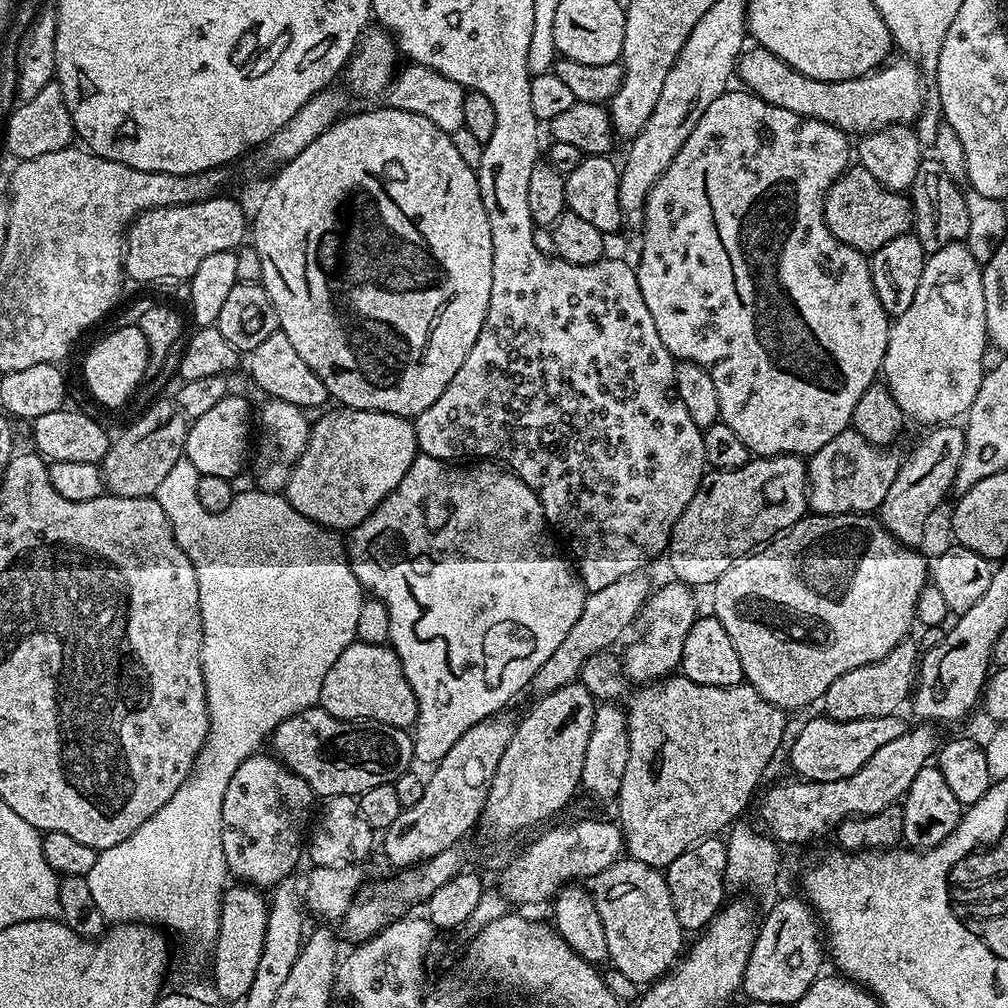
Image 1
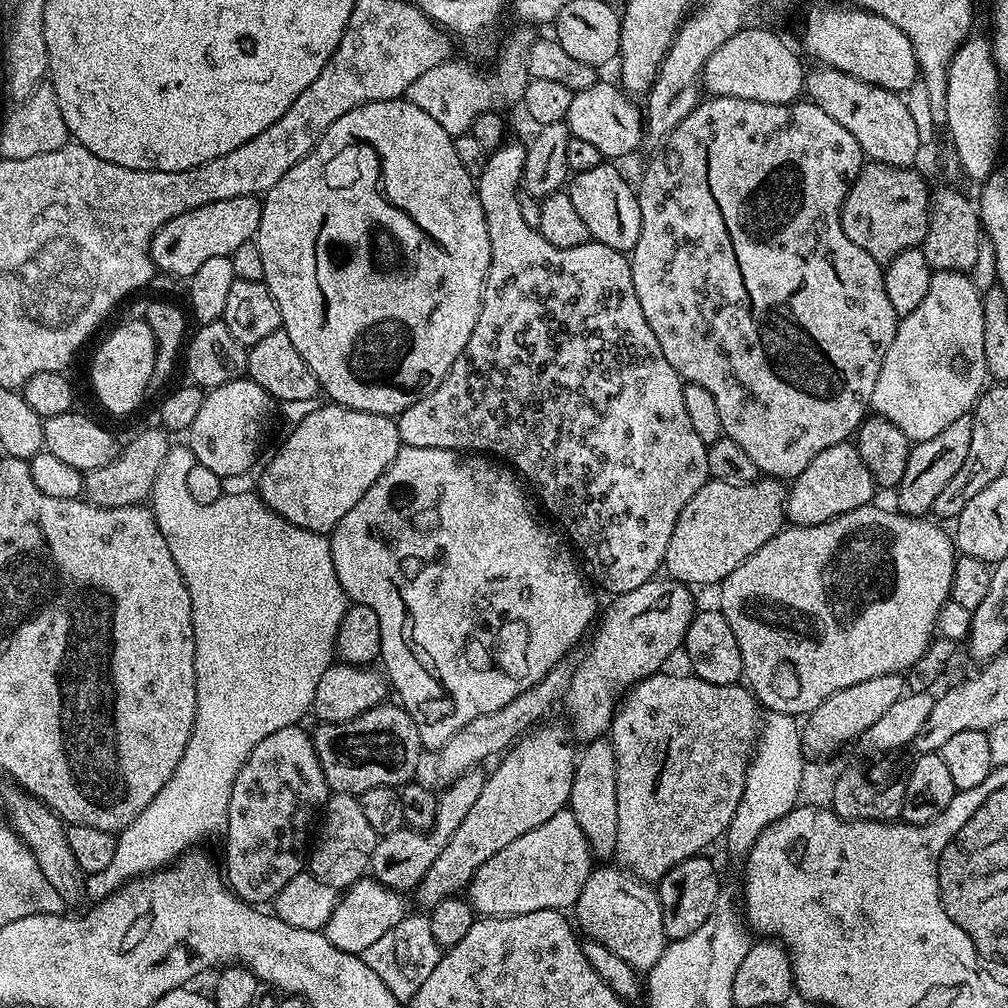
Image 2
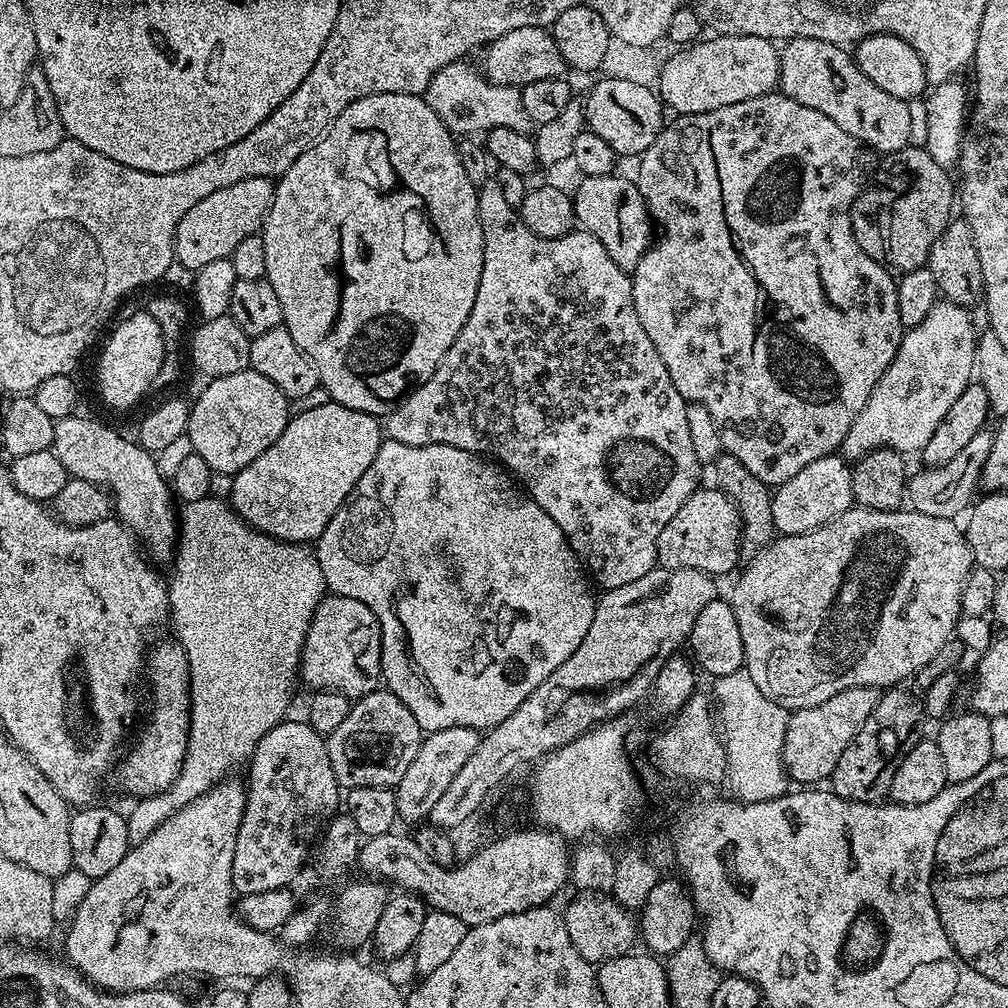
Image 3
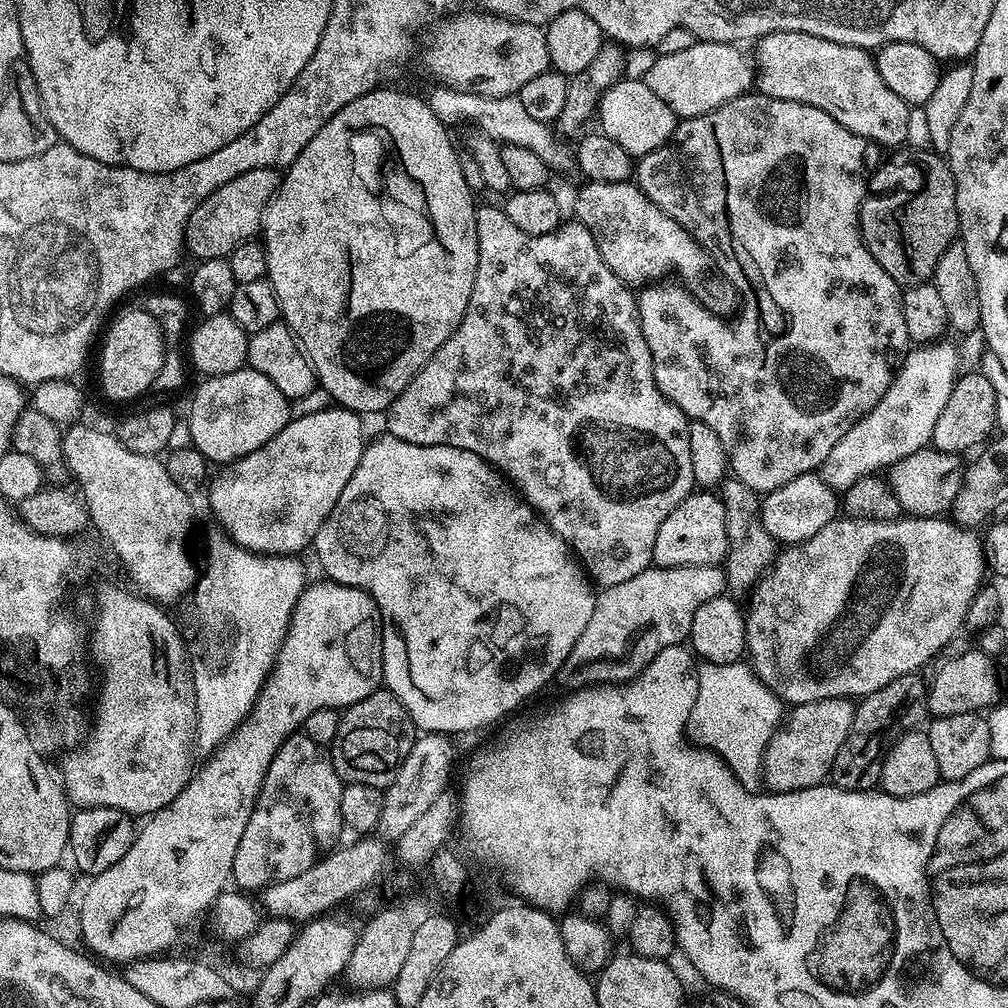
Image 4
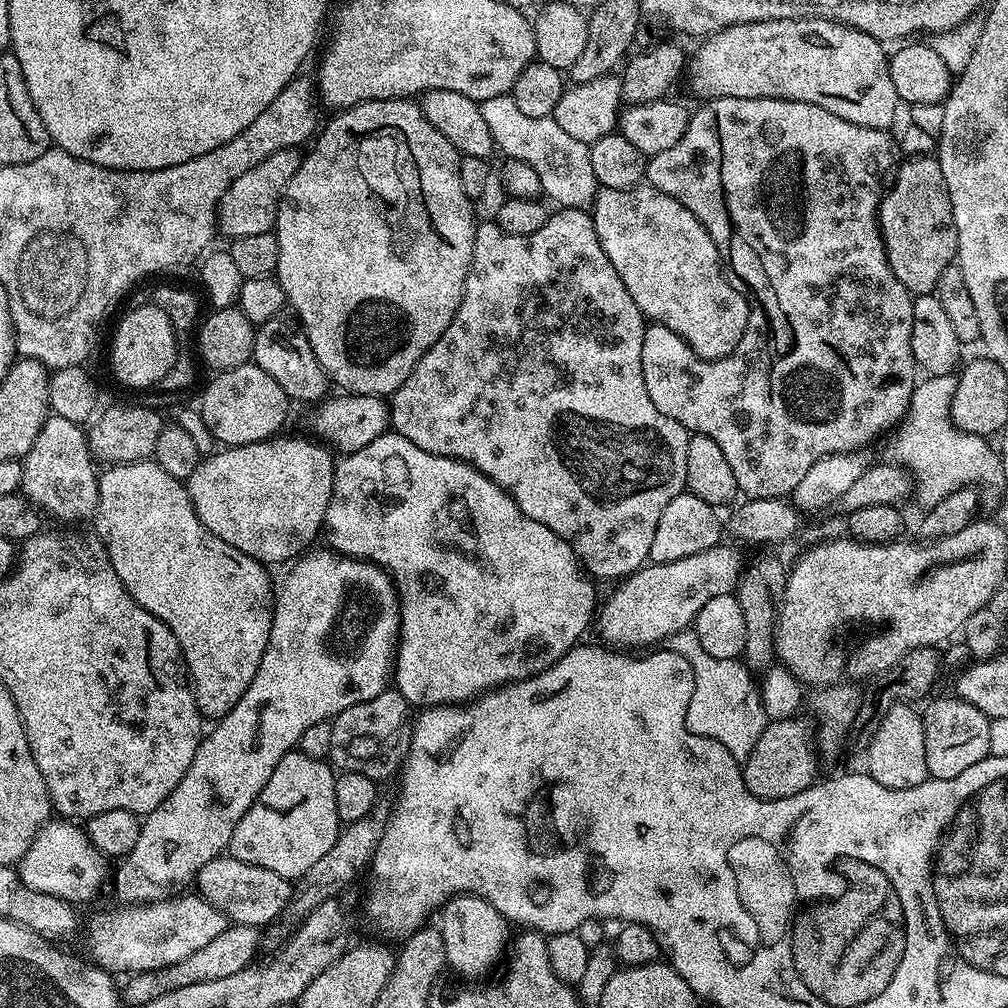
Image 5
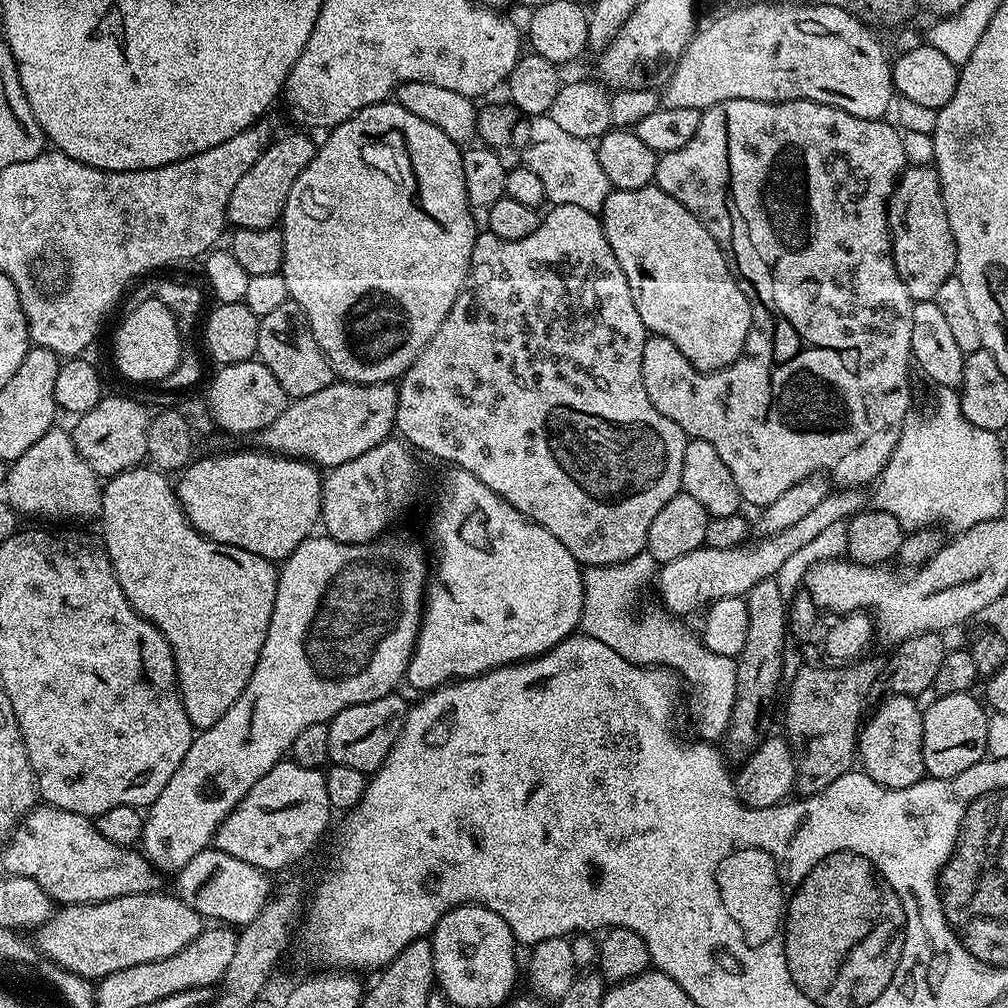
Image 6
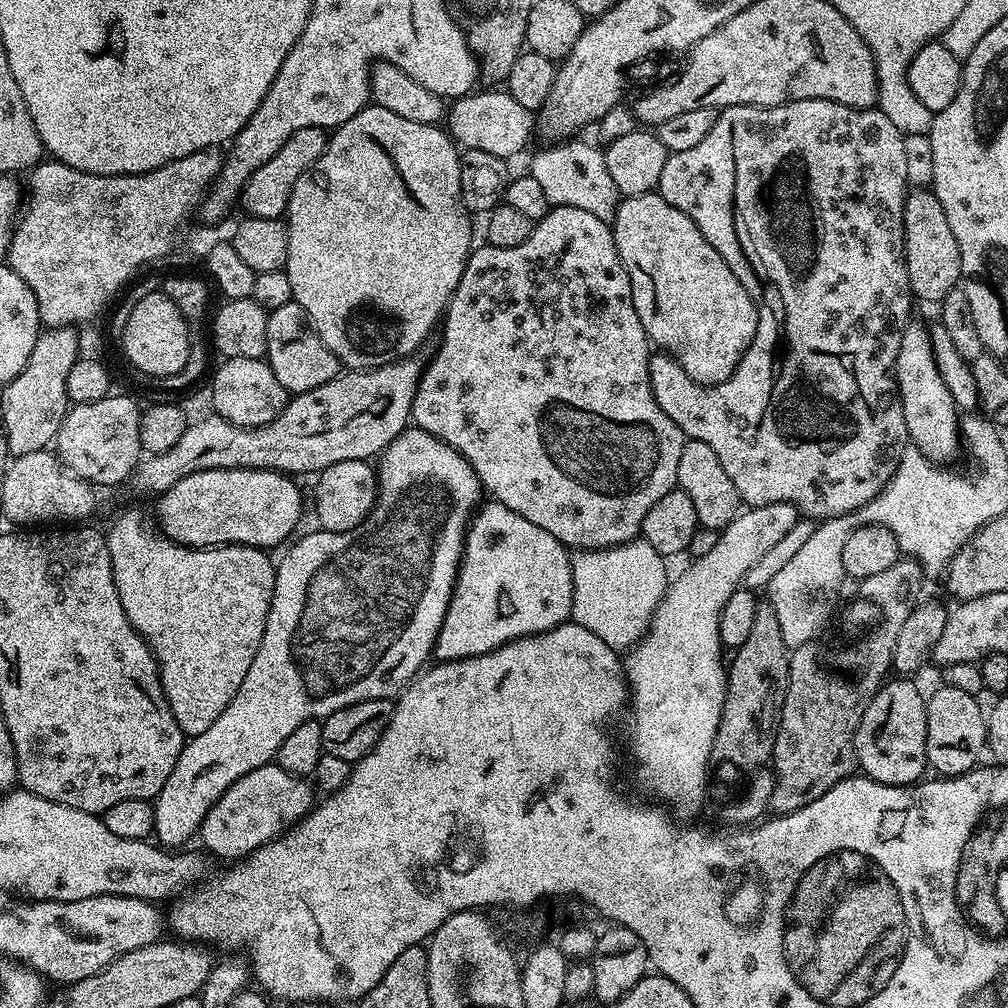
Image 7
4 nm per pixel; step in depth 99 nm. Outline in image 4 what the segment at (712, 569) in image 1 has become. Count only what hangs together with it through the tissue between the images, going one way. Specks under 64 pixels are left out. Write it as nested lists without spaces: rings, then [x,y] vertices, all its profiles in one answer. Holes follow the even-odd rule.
[[[693,490],[670,514],[666,514],[666,522],[658,529],[658,538],[654,538],[654,554],[652,563],[657,568],[677,568],[678,566],[710,566],[723,565],[728,553],[728,535],[726,534],[726,510],[719,495],[712,490]]]

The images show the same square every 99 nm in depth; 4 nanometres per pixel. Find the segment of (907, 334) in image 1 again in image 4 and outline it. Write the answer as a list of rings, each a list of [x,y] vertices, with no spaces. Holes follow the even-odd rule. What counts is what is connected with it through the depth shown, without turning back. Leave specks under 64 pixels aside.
[[[944,343],[913,347],[903,357],[904,365],[901,368],[899,365],[886,394],[882,394],[880,401],[838,438],[822,465],[824,481],[837,493],[843,494],[858,482],[858,478],[879,473],[879,468],[891,469],[902,458],[931,445],[934,422],[938,422],[938,414],[942,414],[958,375],[956,349]]]

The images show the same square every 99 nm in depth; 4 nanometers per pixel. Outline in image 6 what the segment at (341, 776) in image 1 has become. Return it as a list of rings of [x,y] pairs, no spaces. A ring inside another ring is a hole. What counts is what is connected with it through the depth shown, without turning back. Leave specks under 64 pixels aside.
[[[394,691],[382,698],[374,698],[374,702],[362,702],[343,708],[333,720],[329,720],[329,761],[338,766],[351,766],[352,769],[362,770],[366,774],[377,772],[399,738],[400,728],[408,714],[409,701],[404,701],[400,695],[399,691]]]

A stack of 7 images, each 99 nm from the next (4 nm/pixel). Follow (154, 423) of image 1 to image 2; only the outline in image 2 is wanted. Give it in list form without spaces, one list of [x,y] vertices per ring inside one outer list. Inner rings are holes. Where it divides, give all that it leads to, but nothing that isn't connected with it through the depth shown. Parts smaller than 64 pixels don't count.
[[[163,427],[148,428],[140,432],[128,445],[121,447],[106,466],[84,473],[83,499],[99,508],[117,508],[131,504],[144,504],[152,495],[154,478],[158,478],[158,466],[166,458],[170,436]]]

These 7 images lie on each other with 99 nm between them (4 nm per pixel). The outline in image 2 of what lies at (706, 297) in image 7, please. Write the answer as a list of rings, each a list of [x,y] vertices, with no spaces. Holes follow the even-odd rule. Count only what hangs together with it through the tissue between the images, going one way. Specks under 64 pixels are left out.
[[[602,162],[594,170],[582,170],[575,173],[566,185],[570,202],[578,210],[582,222],[586,222],[589,237],[599,244],[610,246],[614,250],[628,254],[638,242],[642,230],[642,210],[637,189],[624,181],[622,173],[612,162]]]

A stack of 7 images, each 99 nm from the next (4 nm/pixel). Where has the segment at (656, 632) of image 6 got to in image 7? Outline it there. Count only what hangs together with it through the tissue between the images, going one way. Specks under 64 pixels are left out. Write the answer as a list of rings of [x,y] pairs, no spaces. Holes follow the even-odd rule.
[[[643,538],[628,540],[624,544],[615,544],[613,548],[589,548],[580,550],[571,557],[572,561],[572,614],[571,623],[586,626],[590,634],[602,638],[606,646],[617,650],[627,650],[639,642],[648,631],[652,616],[660,599],[664,597],[670,583],[665,557],[650,546]]]

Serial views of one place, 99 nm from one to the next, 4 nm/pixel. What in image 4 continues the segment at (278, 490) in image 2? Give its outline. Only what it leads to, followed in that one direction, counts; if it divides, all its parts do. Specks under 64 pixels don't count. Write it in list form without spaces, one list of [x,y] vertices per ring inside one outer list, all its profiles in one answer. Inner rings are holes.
[[[331,407],[308,412],[305,416],[297,415],[278,435],[270,438],[266,446],[223,465],[217,471],[220,473],[211,477],[206,488],[208,504],[221,524],[217,525],[235,544],[248,552],[259,552],[261,556],[296,556],[315,541],[322,522],[326,522],[330,510],[334,510],[334,502],[338,502],[346,482],[350,482],[350,474],[354,474],[366,447],[361,413]]]

